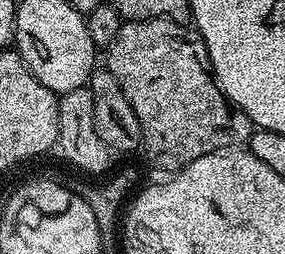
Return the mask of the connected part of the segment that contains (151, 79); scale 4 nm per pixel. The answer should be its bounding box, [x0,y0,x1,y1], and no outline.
[105,17,253,171]

